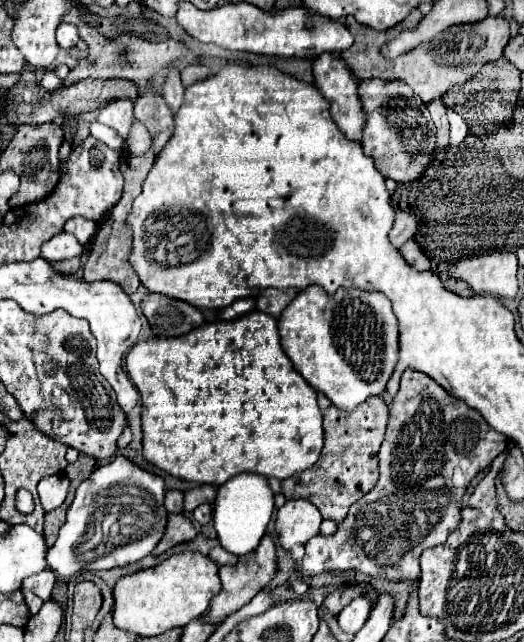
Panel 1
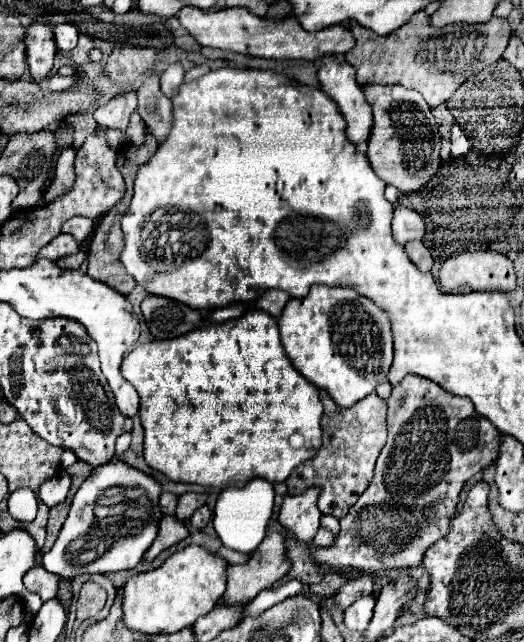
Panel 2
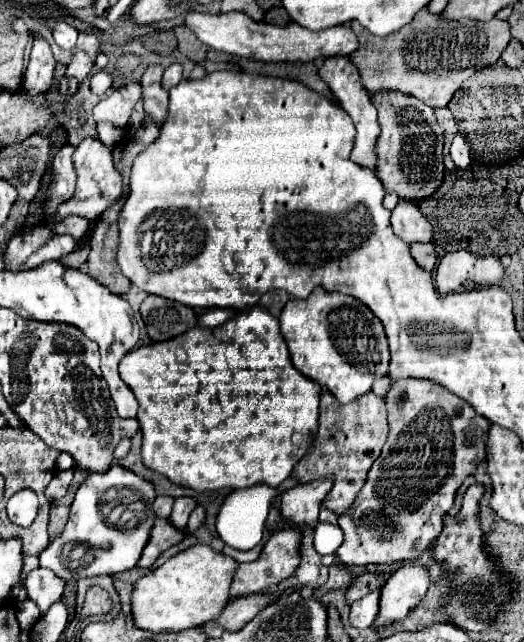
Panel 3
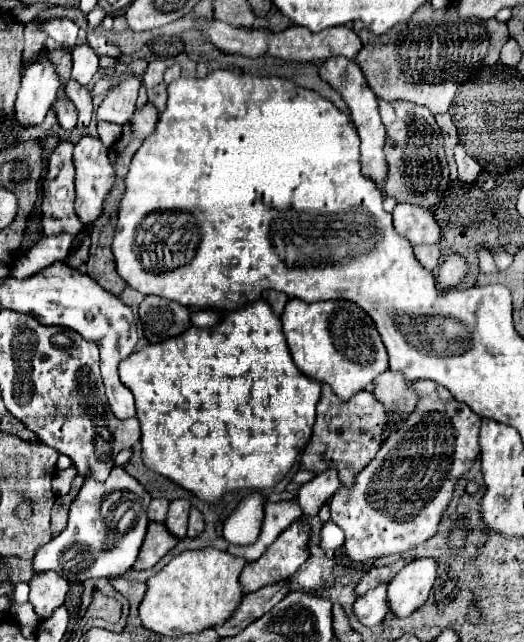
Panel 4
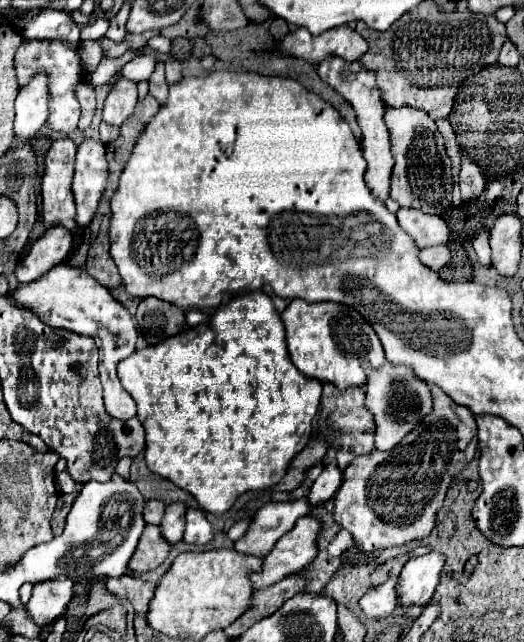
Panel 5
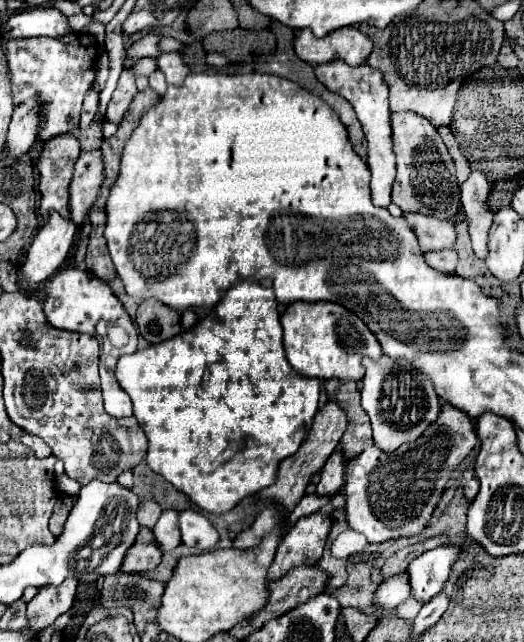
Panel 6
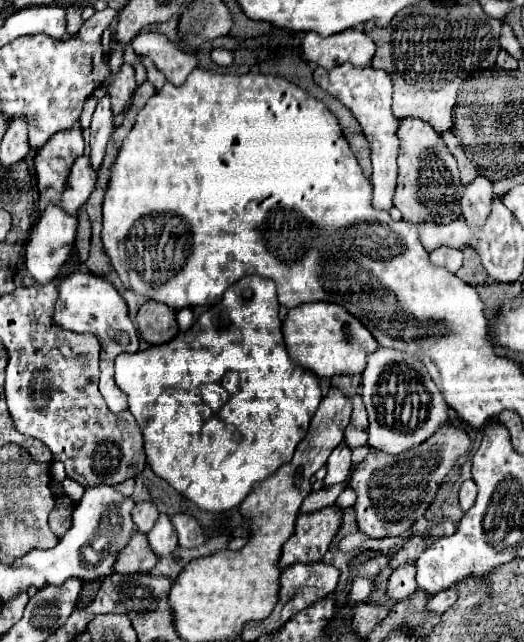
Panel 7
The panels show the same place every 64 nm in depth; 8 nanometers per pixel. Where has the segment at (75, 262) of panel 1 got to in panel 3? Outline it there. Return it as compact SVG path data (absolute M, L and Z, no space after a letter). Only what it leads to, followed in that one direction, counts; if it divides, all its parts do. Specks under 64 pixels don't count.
M84 244L84 248L78 248L78 250L74 250L72 254L66 254L66 256L62 256L60 258L60 262L68 268L80 268L84 262L86 262L86 258L88 258L88 252L90 252L90 246L88 244Z

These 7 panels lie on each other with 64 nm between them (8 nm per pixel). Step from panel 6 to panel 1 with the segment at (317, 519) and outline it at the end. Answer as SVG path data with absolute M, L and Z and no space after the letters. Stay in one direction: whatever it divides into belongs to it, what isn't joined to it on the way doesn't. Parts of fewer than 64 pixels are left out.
M266 534L266 536L262 538L260 546L258 546L254 552L242 556L238 564L234 564L234 566L222 566L222 568L220 568L222 592L214 596L214 600L210 602L210 608L208 608L208 612L204 614L204 618L210 620L210 622L220 622L220 620L224 620L226 616L234 614L234 612L240 610L244 604L248 604L248 602L276 576L276 572L278 572L276 544L274 544L272 536Z

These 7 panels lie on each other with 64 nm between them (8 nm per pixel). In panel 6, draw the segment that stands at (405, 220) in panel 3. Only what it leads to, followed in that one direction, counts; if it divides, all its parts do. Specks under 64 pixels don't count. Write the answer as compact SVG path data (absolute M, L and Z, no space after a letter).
M410 214L404 216L408 224L414 228L418 242L424 252L430 250L442 250L442 248L454 248L456 244L456 222L442 222L432 216L422 214Z

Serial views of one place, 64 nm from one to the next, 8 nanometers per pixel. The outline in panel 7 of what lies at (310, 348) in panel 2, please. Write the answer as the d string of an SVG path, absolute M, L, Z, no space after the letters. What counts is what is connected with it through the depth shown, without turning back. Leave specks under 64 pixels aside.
M308 302L288 310L282 334L294 362L310 368L320 378L362 372L366 366L366 356L378 348L378 342L358 318L354 318L342 306L330 302Z

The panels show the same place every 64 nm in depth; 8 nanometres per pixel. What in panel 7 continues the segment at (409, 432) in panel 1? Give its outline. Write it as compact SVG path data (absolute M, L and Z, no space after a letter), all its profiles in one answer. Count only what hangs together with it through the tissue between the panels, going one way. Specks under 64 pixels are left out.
M450 420L446 428L438 428L438 432L426 440L426 444L414 448L414 452L404 452L402 456L368 456L356 464L350 476L350 488L358 494L354 510L360 530L372 538L400 536L410 530L416 518L426 514L444 476L470 444L464 424L454 424Z

